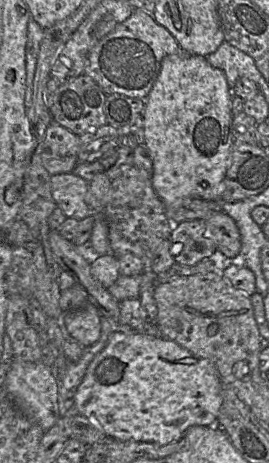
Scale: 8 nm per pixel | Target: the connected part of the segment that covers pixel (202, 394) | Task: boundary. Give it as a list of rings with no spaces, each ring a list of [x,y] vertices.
[[[112,332],[107,346],[93,359],[87,368],[84,379],[75,397],[74,408],[77,412],[95,422],[98,422],[107,436],[120,441],[147,442],[167,445],[179,441],[188,428],[195,425],[214,426],[222,403],[223,382],[213,362],[209,359],[195,356],[177,342],[166,337],[154,337],[140,332]]]

